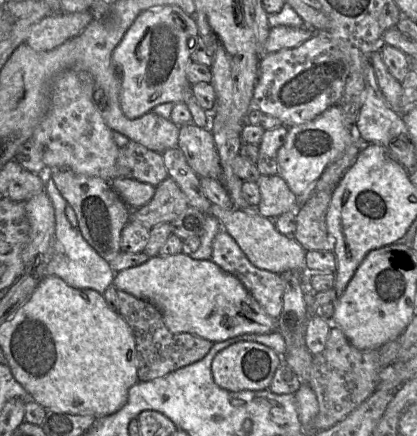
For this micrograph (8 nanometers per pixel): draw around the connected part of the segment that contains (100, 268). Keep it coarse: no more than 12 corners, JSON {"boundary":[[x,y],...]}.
{"boundary":[[39,172],[53,205],[57,255],[44,276],[104,294],[115,273],[74,228],[67,201]]}

